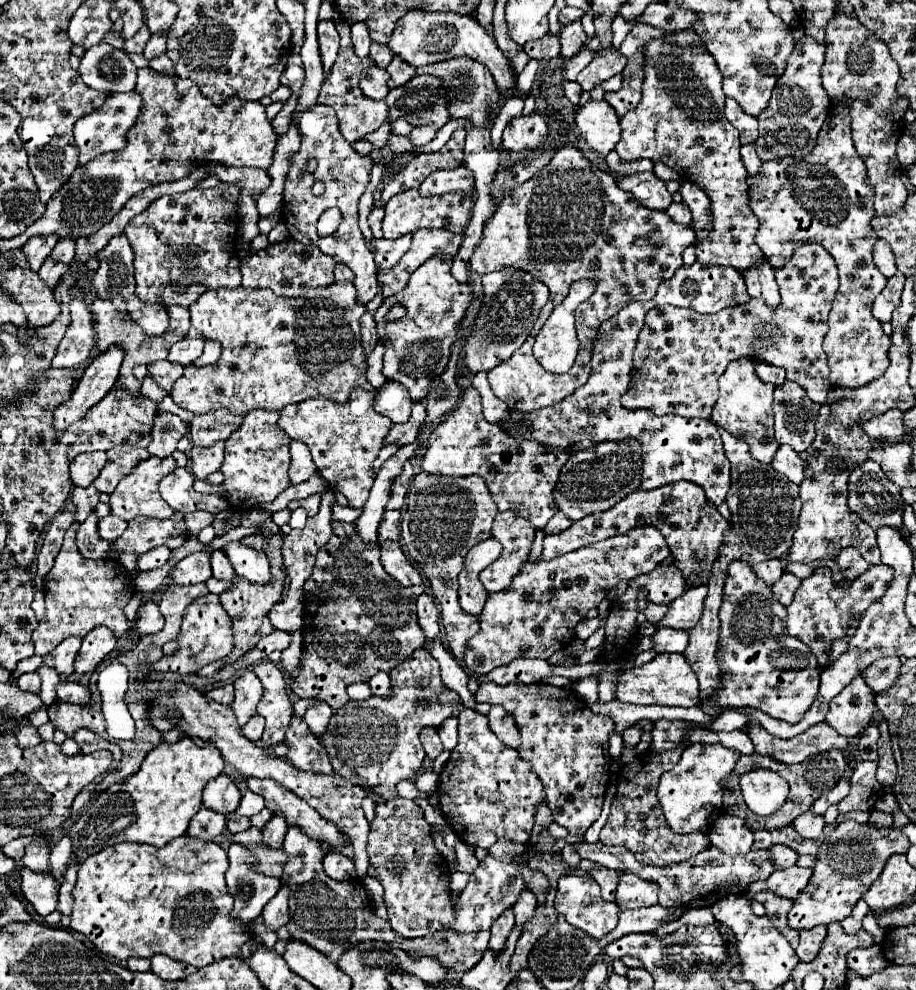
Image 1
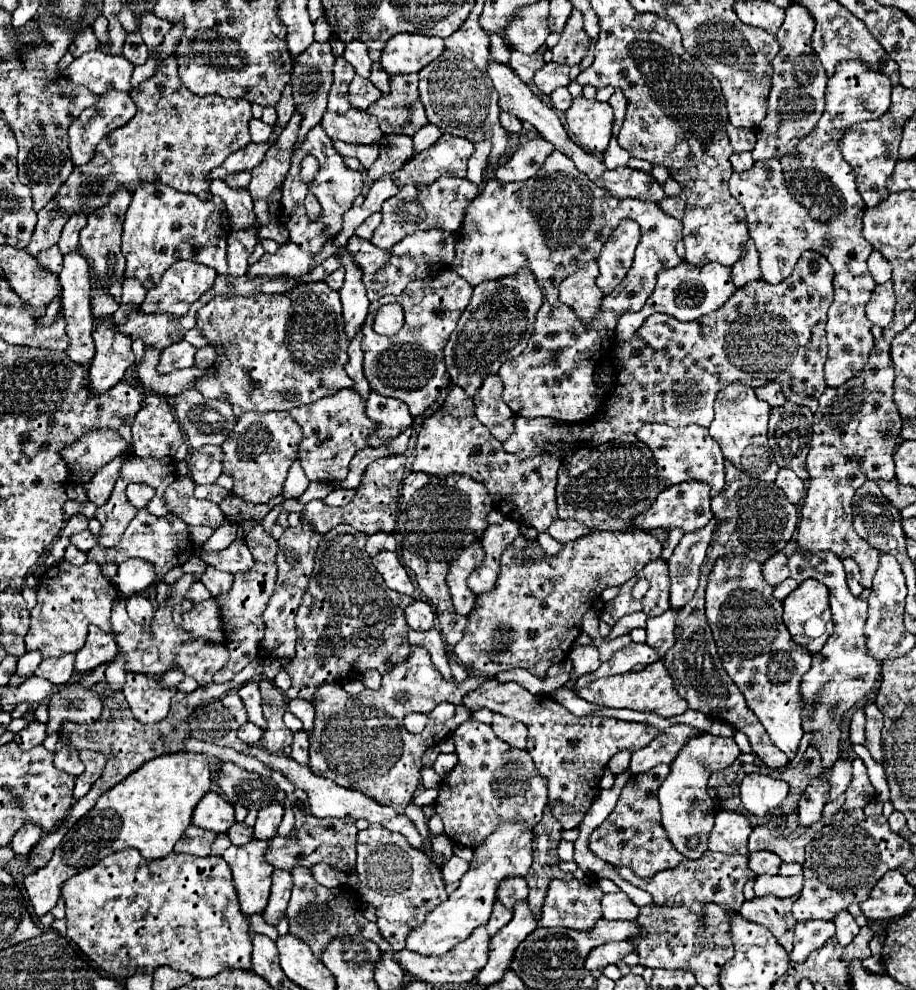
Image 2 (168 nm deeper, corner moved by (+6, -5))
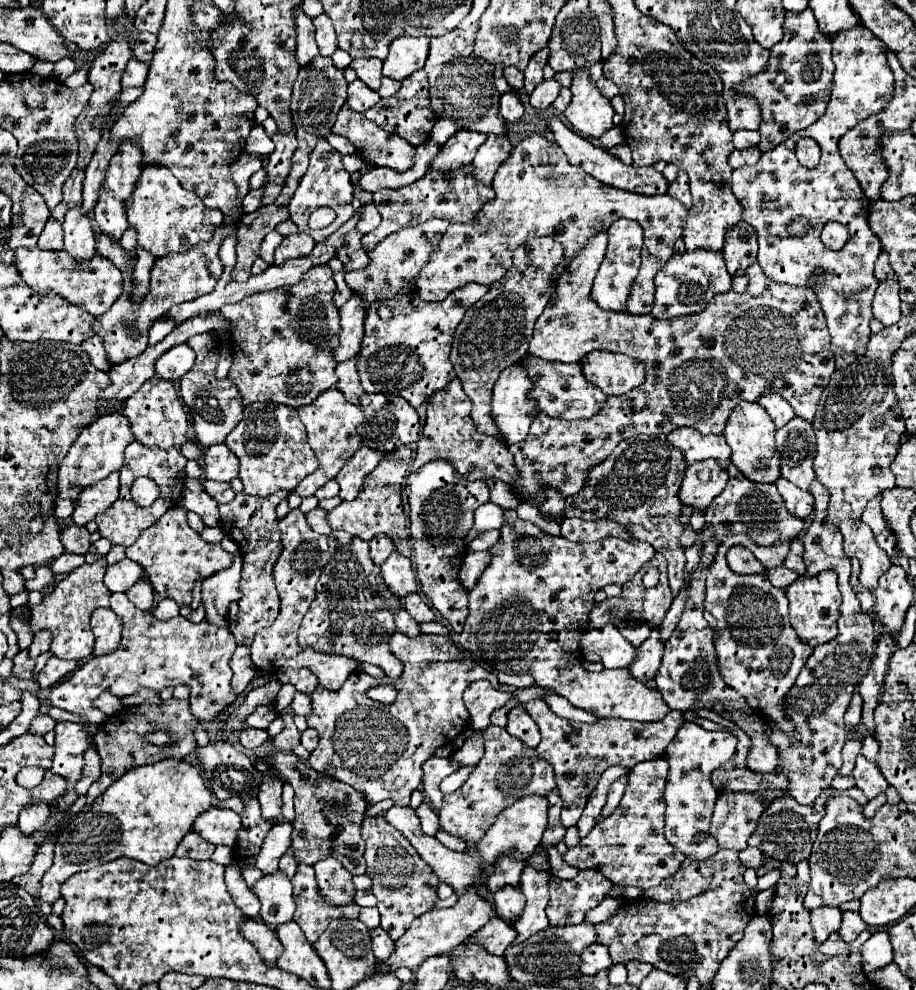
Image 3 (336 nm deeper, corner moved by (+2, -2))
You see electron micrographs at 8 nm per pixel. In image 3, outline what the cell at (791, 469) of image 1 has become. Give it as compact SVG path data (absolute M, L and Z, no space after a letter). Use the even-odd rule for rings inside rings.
M779 478L775 484L777 484L779 494L783 496L787 510L797 518L807 520L813 512L813 496L805 490L797 490L797 486L789 484L785 478Z

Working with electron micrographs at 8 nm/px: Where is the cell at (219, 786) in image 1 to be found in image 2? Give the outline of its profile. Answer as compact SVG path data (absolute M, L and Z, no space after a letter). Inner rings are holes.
M209 791L197 803L193 813L193 823L213 833L225 833L235 823L233 813L235 809L231 803L227 803L219 793Z

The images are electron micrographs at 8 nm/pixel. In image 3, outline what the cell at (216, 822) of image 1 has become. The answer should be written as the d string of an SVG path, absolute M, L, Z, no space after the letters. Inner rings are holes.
M189 832L177 846L175 856L191 858L191 860L209 860L213 850L215 846L209 846L209 842L205 842L201 836L197 836L195 832Z

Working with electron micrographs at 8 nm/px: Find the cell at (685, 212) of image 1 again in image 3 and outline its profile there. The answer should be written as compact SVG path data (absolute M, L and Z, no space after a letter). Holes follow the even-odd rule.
M679 170L679 174L677 174L677 178L669 184L669 190L667 190L667 194L669 196L673 196L673 198L677 198L685 208L689 208L691 206L691 192L689 192L689 178L687 178L687 174L683 172L683 170Z

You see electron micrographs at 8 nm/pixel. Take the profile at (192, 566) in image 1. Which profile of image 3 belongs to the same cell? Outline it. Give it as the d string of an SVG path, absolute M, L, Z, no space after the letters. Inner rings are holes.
M123 592L111 596L109 608L123 620L119 648L113 654L89 658L69 676L69 680L53 686L49 696L53 706L85 716L93 724L101 724L105 714L93 708L93 700L101 692L111 692L117 698L125 698L135 696L141 688L161 692L167 686L183 684L191 688L189 702L193 704L193 716L201 722L213 722L221 712L225 712L227 706L237 700L237 694L231 690L229 670L235 638L227 628L217 628L209 622L193 624L183 616L175 616L169 622L157 622L151 612L141 612L135 608ZM91 678L97 678L97 682Z

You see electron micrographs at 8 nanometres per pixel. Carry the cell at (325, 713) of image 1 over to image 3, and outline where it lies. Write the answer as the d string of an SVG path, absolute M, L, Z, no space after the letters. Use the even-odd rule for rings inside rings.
M297 692L297 694L295 694L295 698L293 698L293 702L291 702L291 708L293 708L293 712L295 712L295 714L307 716L307 714L311 714L311 698L309 698L307 694Z

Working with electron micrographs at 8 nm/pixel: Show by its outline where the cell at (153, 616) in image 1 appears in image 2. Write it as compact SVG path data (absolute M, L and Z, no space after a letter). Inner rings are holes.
M131 595L127 599L127 613L129 613L131 621L137 625L151 625L153 611L155 611L153 605L143 595Z

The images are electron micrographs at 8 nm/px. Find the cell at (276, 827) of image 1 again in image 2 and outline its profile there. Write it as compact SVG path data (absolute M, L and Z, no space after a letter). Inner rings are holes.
M269 805L259 811L255 823L255 837L257 839L271 839L277 835L277 827L283 817L283 805Z

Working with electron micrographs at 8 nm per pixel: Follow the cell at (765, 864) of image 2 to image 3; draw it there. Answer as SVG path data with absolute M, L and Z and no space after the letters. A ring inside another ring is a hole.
M749 846L749 848L745 848L745 850L739 852L739 862L741 862L745 868L757 870L757 868L763 864L763 854L761 854L761 850Z

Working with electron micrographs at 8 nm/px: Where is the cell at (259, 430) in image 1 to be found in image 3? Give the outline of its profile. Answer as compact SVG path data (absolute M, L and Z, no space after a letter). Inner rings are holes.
M253 402L245 406L243 420L229 432L225 444L241 462L239 478L245 486L245 494L271 496L277 490L293 492L305 476L319 468L319 460L307 444L305 426L297 410L285 404Z

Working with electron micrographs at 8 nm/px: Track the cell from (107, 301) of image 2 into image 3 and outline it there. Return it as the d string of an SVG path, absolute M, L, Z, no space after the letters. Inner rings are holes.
M35 246L35 248L17 248L15 260L17 260L17 270L33 290L41 294L57 290L57 294L61 294L63 298L67 298L77 306L83 306L93 316L101 316L121 296L121 286L123 286L121 272L99 254L95 254L95 258L79 266L79 262L71 258L67 250L41 250Z

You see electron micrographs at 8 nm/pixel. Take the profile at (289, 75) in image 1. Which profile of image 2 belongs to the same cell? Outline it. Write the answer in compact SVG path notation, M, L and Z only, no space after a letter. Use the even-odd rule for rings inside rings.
M287 83L285 85L285 89L283 89L283 95L281 95L281 101L277 103L277 115L279 115L279 119L277 119L277 123L275 123L275 135L271 135L269 139L269 143L273 143L277 137L279 137L279 133L281 133L281 129L289 123L289 117L293 115L293 109L295 109L295 103L293 103L293 87L291 87L291 83Z

